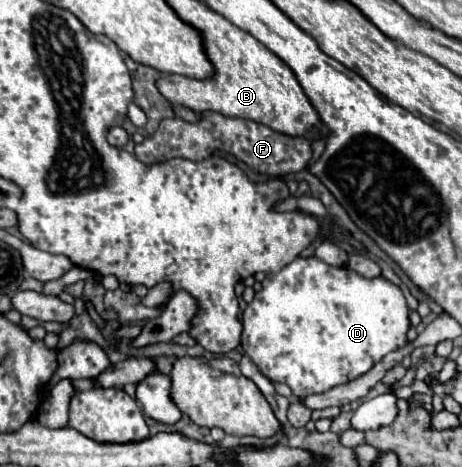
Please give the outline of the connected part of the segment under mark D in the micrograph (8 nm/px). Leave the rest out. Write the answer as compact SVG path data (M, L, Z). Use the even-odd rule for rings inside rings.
M298 257L280 273L262 281L262 291L242 315L242 349L274 383L286 383L296 397L324 393L372 369L386 353L402 347L410 329L402 291L384 277L366 279L348 267L332 267L316 257Z

